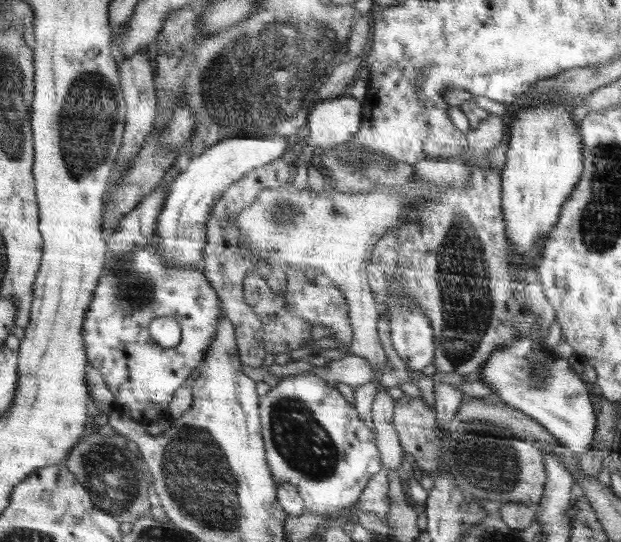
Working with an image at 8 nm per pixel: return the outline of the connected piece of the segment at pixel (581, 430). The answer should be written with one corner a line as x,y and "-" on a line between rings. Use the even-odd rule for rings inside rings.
520,333
516,339
504,341
496,351
492,351
492,355
488,355
488,359
476,371
480,375
478,381
488,385
490,391
496,395
496,399
506,409
516,409
516,411
528,415
530,419
540,423
552,437
556,437
560,441
560,445
564,445
574,455
582,457
586,451
592,449
592,439
594,439
594,431
596,431
592,405
588,401
584,383
570,371
570,365
566,363
566,359
558,359
554,355
554,349
544,347
544,343
546,341
544,341
542,333
540,333
540,337
536,337
532,333

